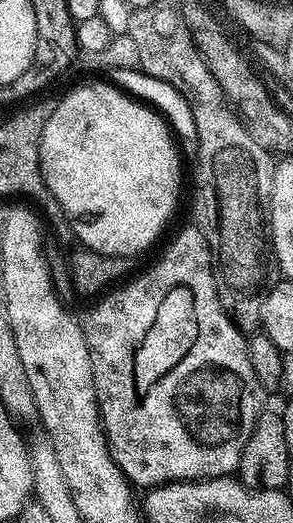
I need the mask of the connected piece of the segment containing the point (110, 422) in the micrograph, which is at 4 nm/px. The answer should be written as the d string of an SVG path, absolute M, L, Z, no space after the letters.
M188 224L188 227L169 244L168 251L141 278L134 278L124 284L129 286L121 285L116 288L121 290L113 289L105 293L95 303L97 306L89 312L88 322L83 323L84 339L86 348L90 352L90 364L94 376L96 402L100 405L100 422L104 426L108 445L112 448L112 458L115 459L123 474L127 474L132 480L144 478L145 487L148 488L163 486L169 482L194 482L206 478L226 478L235 475L240 469L240 453L244 451L246 440L250 440L250 432L262 409L262 403L260 403L262 391L258 376L254 376L245 335L228 317L220 303L220 297L216 291L218 278L214 273L214 254L203 230L195 224Z

